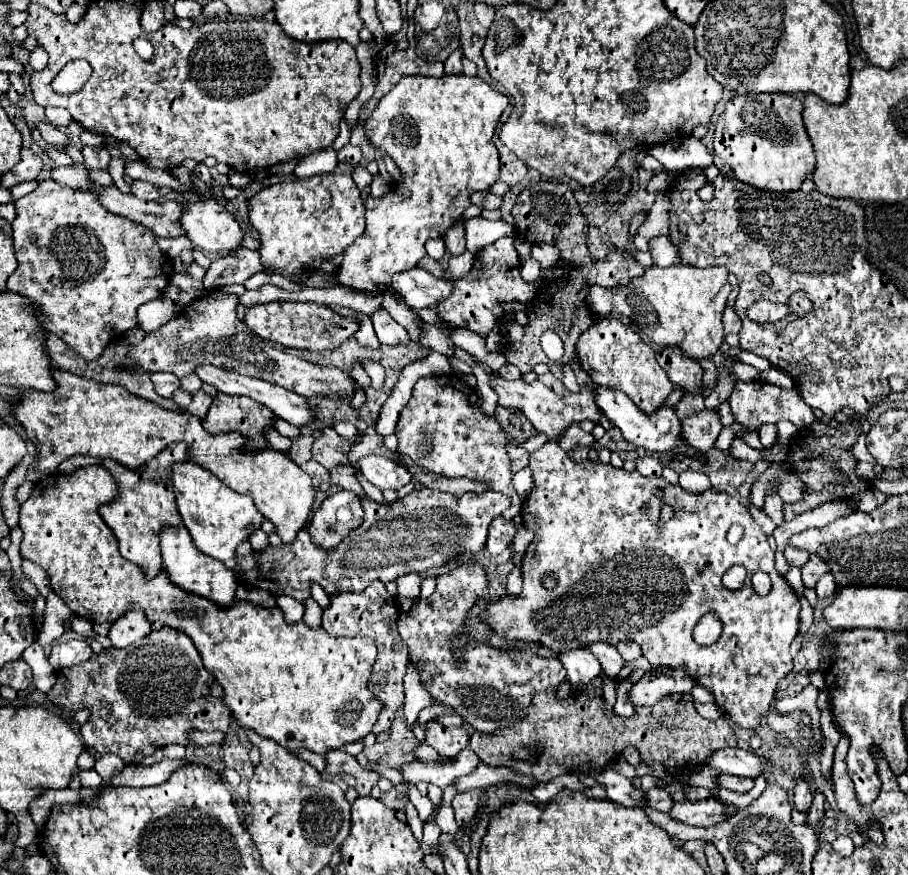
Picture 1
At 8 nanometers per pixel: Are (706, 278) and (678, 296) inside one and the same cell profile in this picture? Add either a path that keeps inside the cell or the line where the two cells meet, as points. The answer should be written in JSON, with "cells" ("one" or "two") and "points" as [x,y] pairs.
{"cells":"one","points":[[694,295]]}

